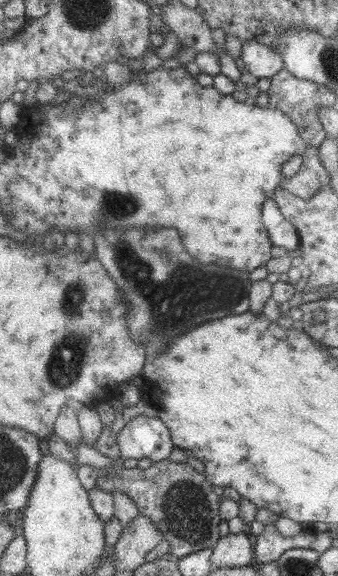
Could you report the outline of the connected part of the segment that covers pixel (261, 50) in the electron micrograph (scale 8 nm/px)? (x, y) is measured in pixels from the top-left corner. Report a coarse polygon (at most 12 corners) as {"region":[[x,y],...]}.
{"region":[[259,42],[242,44],[247,73],[267,79],[279,73],[283,57]]}

